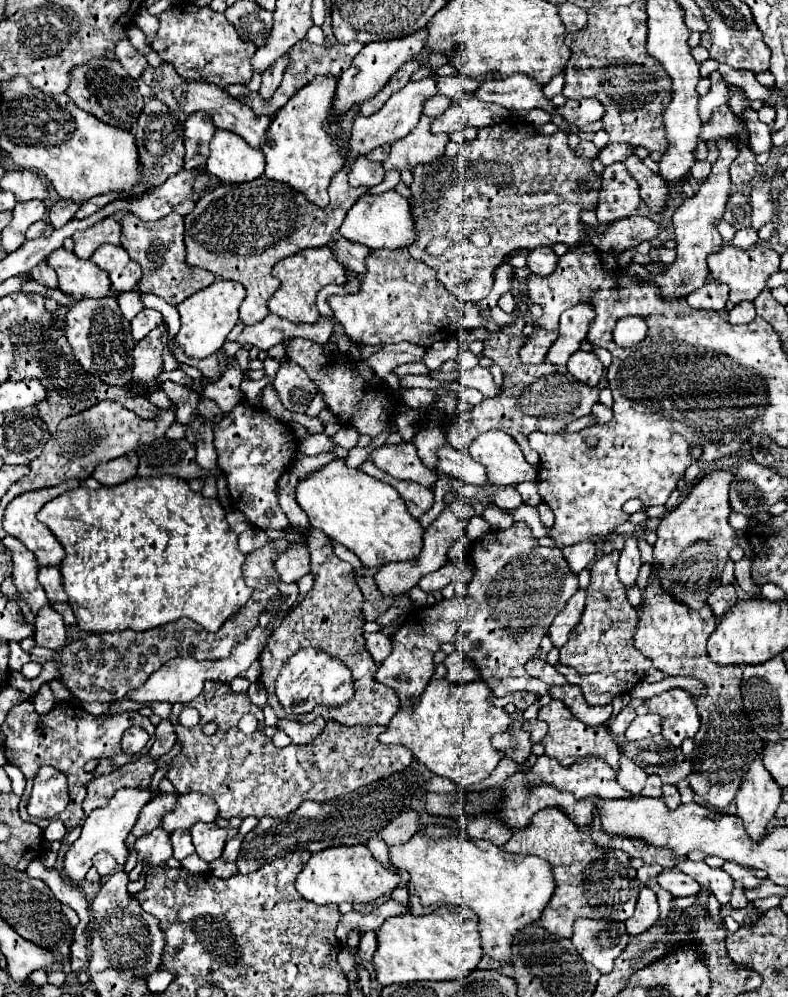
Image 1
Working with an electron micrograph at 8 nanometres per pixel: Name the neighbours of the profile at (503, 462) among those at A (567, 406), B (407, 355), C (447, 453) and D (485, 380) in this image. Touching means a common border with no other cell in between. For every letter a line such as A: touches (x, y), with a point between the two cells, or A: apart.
A: touches (512, 438)
B: apart
C: touches (480, 464)
D: apart

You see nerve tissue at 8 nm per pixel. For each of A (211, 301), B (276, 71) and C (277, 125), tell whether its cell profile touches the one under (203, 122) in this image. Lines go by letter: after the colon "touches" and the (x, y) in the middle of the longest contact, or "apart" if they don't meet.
A: apart
B: apart
C: apart

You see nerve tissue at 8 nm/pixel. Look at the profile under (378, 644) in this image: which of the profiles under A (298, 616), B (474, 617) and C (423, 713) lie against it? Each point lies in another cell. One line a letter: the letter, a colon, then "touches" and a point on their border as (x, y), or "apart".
A: touches (368, 651)
B: touches (389, 654)
C: apart

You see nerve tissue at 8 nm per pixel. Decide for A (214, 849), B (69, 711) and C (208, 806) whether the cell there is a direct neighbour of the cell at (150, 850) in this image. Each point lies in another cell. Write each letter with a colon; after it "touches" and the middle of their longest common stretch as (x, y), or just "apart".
A: apart
B: apart
C: touches (164, 829)

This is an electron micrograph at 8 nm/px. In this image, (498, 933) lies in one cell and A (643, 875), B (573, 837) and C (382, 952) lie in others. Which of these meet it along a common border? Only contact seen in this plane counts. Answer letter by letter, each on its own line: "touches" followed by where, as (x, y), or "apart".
A: apart
B: touches (552, 872)
C: touches (461, 905)

